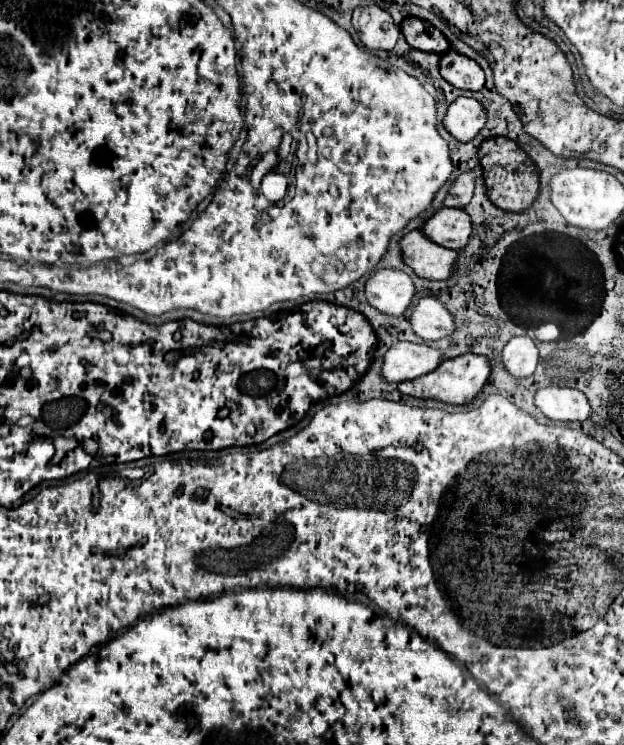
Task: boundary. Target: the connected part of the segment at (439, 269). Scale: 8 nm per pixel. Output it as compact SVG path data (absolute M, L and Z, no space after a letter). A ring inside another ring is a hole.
M412 230L400 240L404 262L422 278L430 280L446 280L452 276L458 252L448 250L436 242L432 242L428 236L424 236L422 230Z

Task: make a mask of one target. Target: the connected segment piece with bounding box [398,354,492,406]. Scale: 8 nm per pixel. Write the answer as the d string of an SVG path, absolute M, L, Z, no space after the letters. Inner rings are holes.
M464 354L464 356L444 360L444 366L440 370L434 370L430 374L414 378L414 380L400 382L398 390L402 394L410 394L410 396L416 396L416 398L434 398L434 400L442 400L442 402L448 402L448 404L462 406L462 404L470 404L482 392L482 388L488 384L490 372L492 372L492 366L490 366L486 356Z

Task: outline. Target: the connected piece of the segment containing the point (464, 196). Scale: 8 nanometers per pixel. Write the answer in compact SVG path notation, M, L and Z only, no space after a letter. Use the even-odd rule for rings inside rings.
M472 172L460 174L454 180L454 184L450 188L450 194L444 200L444 206L448 206L448 208L450 206L452 208L464 208L472 200L472 196L474 196L474 186L476 186L476 182L474 182Z

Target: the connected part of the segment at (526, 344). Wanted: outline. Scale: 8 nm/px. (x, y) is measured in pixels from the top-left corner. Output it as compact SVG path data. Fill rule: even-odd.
M514 336L508 340L502 352L506 370L516 378L526 378L534 374L538 366L538 348L530 336Z

